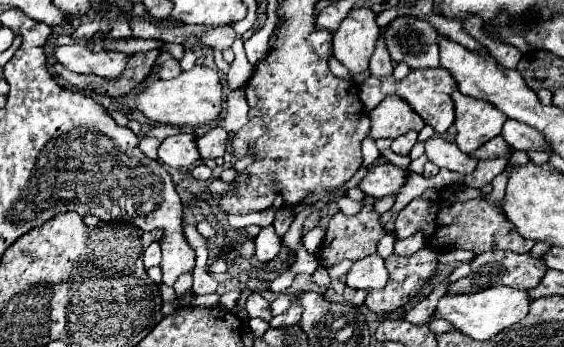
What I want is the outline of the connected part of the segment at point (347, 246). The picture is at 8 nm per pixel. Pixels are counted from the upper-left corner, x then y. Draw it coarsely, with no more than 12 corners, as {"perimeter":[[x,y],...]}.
{"perimeter":[[363,199],[357,215],[331,217],[321,243],[321,263],[359,261],[377,251],[389,233]]}

